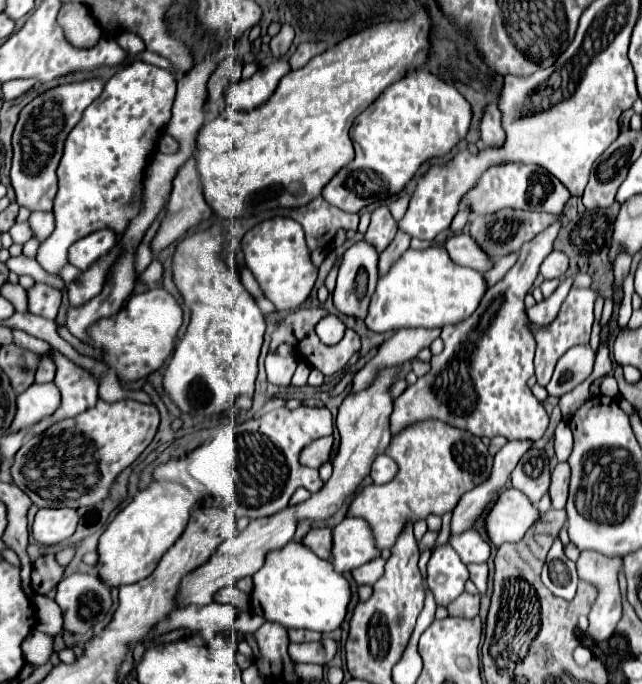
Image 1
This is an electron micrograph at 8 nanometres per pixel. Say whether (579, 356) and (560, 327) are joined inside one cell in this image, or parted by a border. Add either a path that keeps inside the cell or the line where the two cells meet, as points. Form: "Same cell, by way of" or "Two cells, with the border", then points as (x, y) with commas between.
Two cells, with the border (546, 388), (546, 385), (548, 385), (552, 378), (558, 359), (565, 355), (566, 351), (572, 347), (589, 344)

